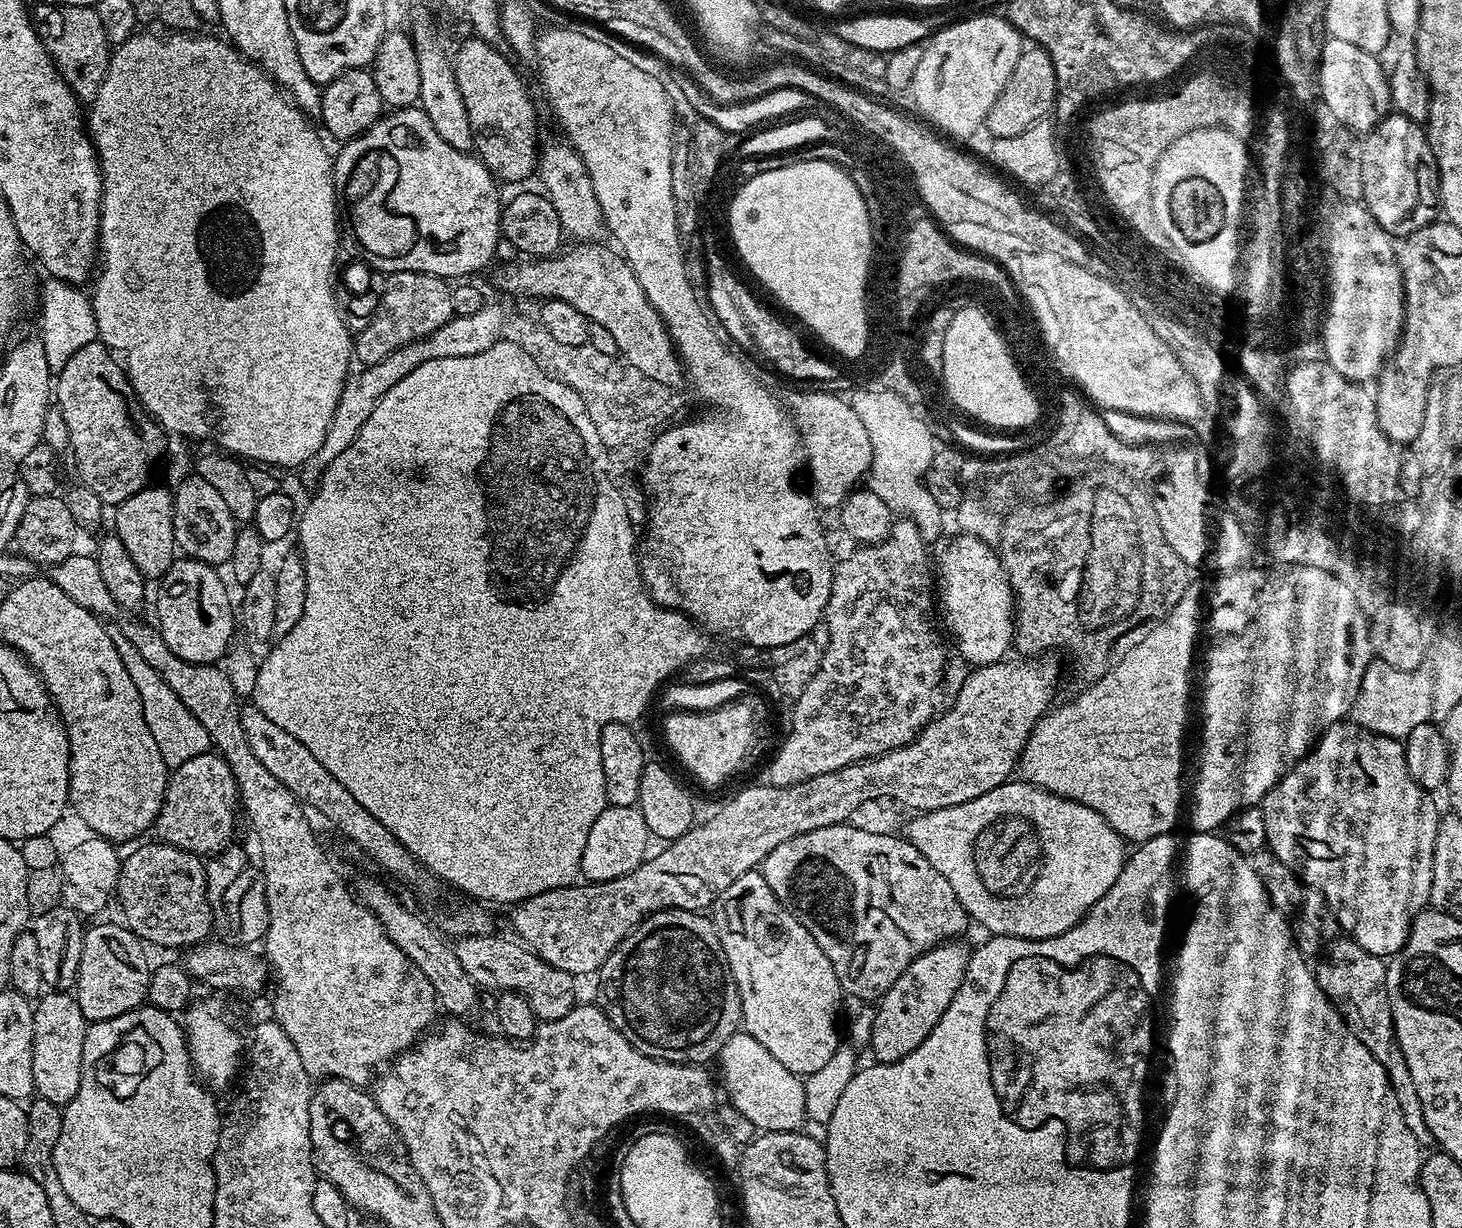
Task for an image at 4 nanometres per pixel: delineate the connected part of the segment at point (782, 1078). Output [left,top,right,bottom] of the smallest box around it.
[719,1030,803,1132]

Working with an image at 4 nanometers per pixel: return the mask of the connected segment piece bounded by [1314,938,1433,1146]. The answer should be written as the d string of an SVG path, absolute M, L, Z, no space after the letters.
M1350 938L1337 939L1329 948L1332 949L1325 954L1324 961L1314 968L1318 986L1344 1017L1346 1026L1354 1034L1354 1038L1358 1038L1358 1042L1362 1042L1362 1046L1366 1046L1366 1050L1374 1054L1381 1073L1388 1077L1392 1092L1396 1095L1396 1109L1407 1132L1422 1146L1431 1145L1433 1138L1424 1121L1422 1102L1418 1102L1414 1082L1410 1079L1410 1070L1406 1067L1402 1050L1396 1041L1396 1031L1386 994L1385 961L1362 950L1362 946L1358 946Z

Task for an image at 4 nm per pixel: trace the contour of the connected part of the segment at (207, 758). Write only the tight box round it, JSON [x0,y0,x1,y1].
[154,750,238,858]

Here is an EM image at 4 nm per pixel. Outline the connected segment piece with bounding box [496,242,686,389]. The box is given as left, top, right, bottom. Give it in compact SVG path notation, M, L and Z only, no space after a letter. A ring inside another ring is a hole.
M580 242L575 246L576 248L565 247L563 250L556 252L555 255L542 256L539 258L520 258L517 264L508 264L500 273L496 276L496 284L504 292L512 292L513 297L543 297L544 300L561 300L562 302L570 302L570 306L576 308L586 319L593 325L596 324L600 328L605 328L608 331L610 339L616 343L615 351L622 357L624 363L632 366L638 366L638 370L642 370L642 374L648 375L648 378L652 378L656 382L664 383L667 387L675 389L678 384L685 383L686 380L686 368L682 363L677 351L676 346L672 342L672 336L668 332L668 327L664 325L664 319L658 314L658 310L654 310L654 306L650 306L650 302L646 298L646 294L642 290L642 286L638 286L638 278L630 270L628 261L624 259L623 255L615 247L607 248L606 245L600 244L601 242Z

